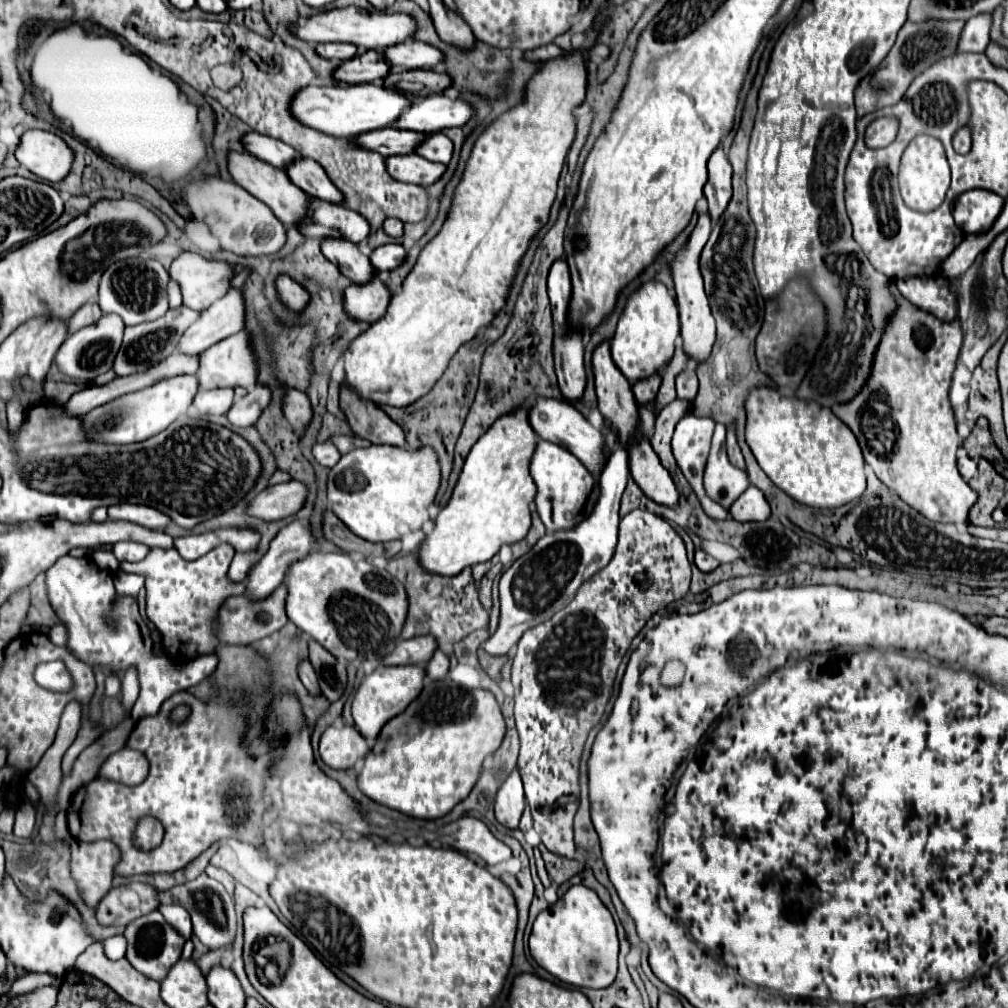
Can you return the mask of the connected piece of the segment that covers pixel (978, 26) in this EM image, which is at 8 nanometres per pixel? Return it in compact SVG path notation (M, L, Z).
M991 13L975 15L967 21L961 41L959 41L959 53L961 51L973 51L981 53L989 45L989 31L991 31Z

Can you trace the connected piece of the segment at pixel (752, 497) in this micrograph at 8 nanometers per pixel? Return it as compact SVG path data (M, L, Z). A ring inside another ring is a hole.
M753 485L731 505L731 517L739 523L767 521L769 515L769 503L765 503L763 493Z

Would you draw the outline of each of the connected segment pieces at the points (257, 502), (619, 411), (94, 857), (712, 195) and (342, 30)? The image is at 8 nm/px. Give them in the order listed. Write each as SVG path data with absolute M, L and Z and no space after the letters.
M289 481L281 485L271 485L265 491L261 491L251 503L249 503L249 515L255 515L265 521L285 519L295 515L309 495L309 489L301 481Z
M607 341L601 343L593 353L593 373L599 411L603 419L611 419L611 423L619 427L619 443L625 443L627 439L631 439L629 435L639 423L639 407L635 403L631 383L615 367L609 355Z
M75 839L71 841L71 875L87 907L95 909L109 893L117 861L119 849L109 841L97 841L91 845L77 843Z
M717 147L709 159L709 181L705 185L705 197L709 203L711 219L717 221L731 199L731 163L721 147Z
M343 7L343 9L329 9L311 15L305 23L291 23L291 33L297 39L311 41L311 43L327 43L327 41L337 41L337 43L353 43L355 47L367 51L383 51L391 45L403 43L407 39L413 39L415 33L415 21L409 15L403 13L383 13L383 11L365 11L359 7Z

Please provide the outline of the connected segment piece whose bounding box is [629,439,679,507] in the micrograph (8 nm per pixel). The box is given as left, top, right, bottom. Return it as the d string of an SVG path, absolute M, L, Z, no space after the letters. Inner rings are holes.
M635 439L635 447L631 447L629 455L629 471L643 493L661 505L675 505L679 495L675 483L667 469L659 463L649 439Z

